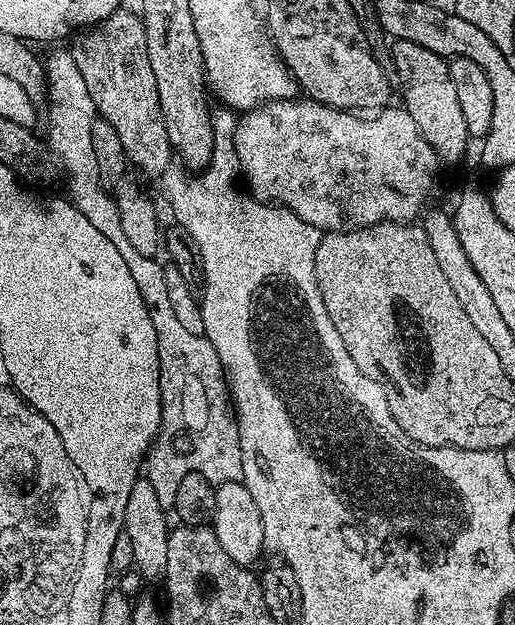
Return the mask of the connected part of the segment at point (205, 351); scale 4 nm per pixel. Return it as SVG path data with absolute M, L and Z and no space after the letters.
M54 47L50 58L46 57L47 93L45 104L50 107L50 137L48 148L56 155L57 164L66 172L66 193L71 205L112 242L124 263L128 263L128 271L140 291L140 299L144 299L144 307L148 315L152 315L152 327L156 327L156 343L160 351L160 399L162 400L162 422L158 429L158 438L150 446L149 454L144 462L145 472L156 487L156 495L167 511L173 510L176 499L176 487L180 487L180 479L189 473L204 475L216 487L229 481L242 479L242 452L240 451L240 435L238 434L238 418L230 400L230 391L222 371L222 364L216 355L216 347L201 333L188 331L180 319L176 319L176 311L172 311L172 303L168 303L168 283L163 262L158 257L140 255L132 243L124 235L120 227L120 211L116 207L113 196L100 183L100 171L96 171L96 151L92 151L92 123L96 110L92 103L92 94L84 83L84 75L80 75L80 67L76 67L76 59L72 59L69 48Z

